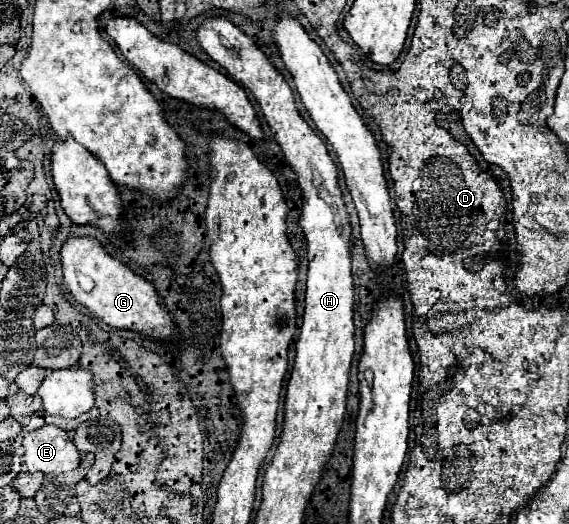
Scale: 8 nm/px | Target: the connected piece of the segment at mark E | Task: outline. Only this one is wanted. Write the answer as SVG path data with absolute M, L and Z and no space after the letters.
M44 425L36 431L26 433L26 437L22 439L22 447L22 459L28 467L28 473L60 475L66 471L74 471L82 457L68 433L54 425Z

